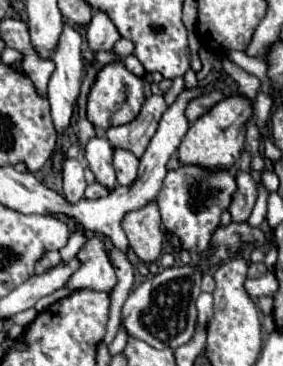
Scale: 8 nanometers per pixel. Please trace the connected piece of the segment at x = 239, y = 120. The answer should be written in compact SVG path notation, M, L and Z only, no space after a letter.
M228 96L220 100L208 114L200 116L194 124L190 124L178 146L178 160L182 164L196 164L202 168L216 170L232 170L244 150L246 122L252 116L252 102L244 96Z

